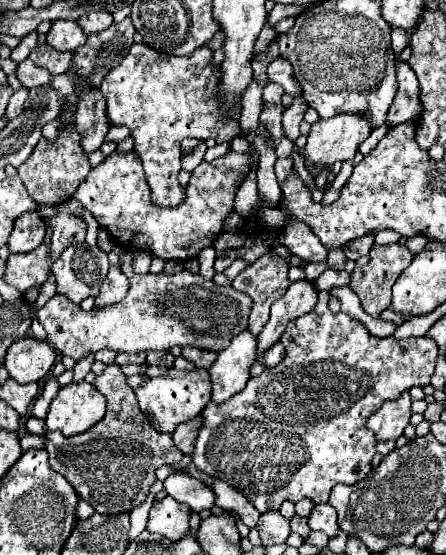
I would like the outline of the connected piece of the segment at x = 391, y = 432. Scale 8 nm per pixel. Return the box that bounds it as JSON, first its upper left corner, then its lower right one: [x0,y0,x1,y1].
[368,392,410,442]

